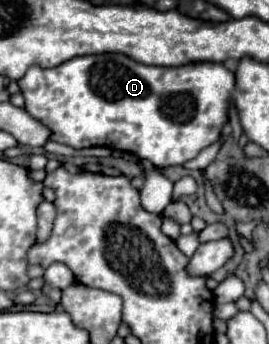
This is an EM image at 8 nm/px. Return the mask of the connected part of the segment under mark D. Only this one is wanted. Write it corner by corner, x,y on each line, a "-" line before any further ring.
120,53
74,57
54,69
30,67
18,81
26,99
26,111
52,129
52,141
82,149
102,145
112,151
134,153
138,159
154,167
184,165
194,159
204,147
218,141
224,123
228,121
232,91
236,77
222,63
192,63
182,67
148,67

